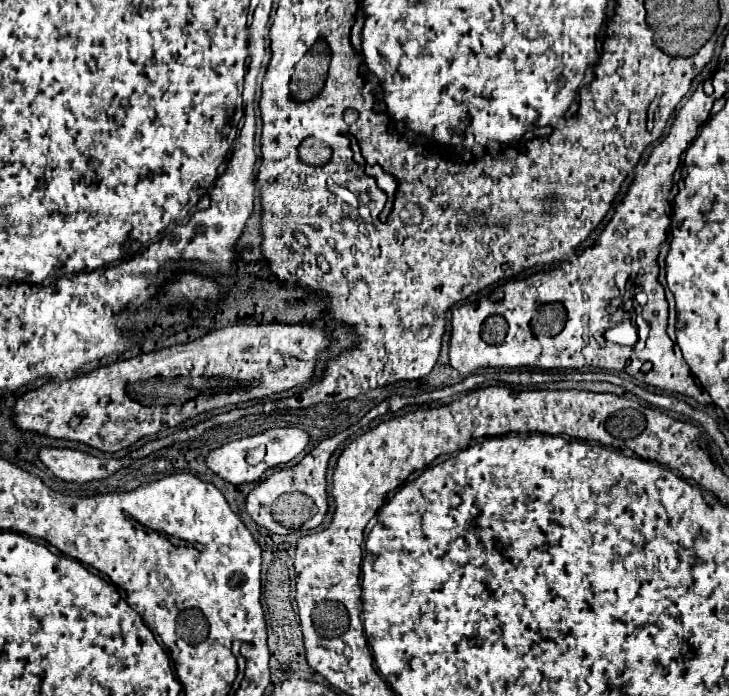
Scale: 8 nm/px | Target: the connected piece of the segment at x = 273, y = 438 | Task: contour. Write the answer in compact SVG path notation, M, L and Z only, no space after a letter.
M276 427L276 429L268 429L260 435L252 435L252 437L244 437L240 441L232 441L226 443L224 447L212 451L206 457L206 465L224 481L232 483L232 485L242 485L242 483L254 483L262 477L264 471L286 465L288 461L292 461L296 455L300 455L308 445L308 433L296 427Z

